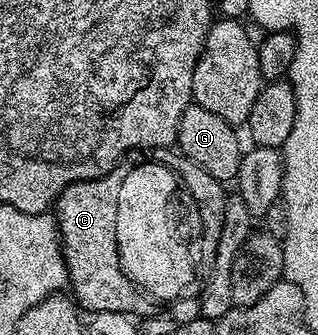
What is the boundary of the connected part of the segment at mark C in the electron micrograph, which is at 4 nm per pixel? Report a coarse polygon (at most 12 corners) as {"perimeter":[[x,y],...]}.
{"perimeter":[[127,167],[60,191],[70,292],[88,314],[148,316],[116,241]]}

